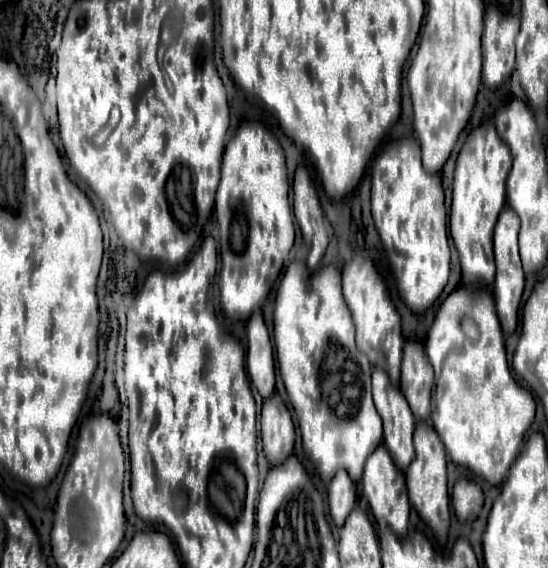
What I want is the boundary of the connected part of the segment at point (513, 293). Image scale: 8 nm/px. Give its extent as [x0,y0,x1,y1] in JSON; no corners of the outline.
[494,207,524,333]

